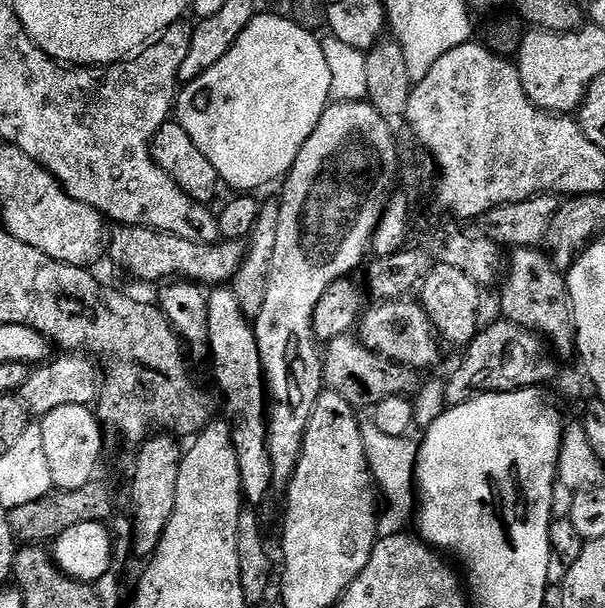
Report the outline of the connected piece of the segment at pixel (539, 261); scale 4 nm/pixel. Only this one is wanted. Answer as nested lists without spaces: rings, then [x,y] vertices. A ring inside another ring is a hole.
[[[535,247],[515,248],[507,256],[503,283],[500,307],[507,322],[517,323],[527,331],[535,331],[551,344],[557,356],[563,357],[576,351],[576,329],[572,321],[574,309],[568,292],[568,280],[543,250]]]

